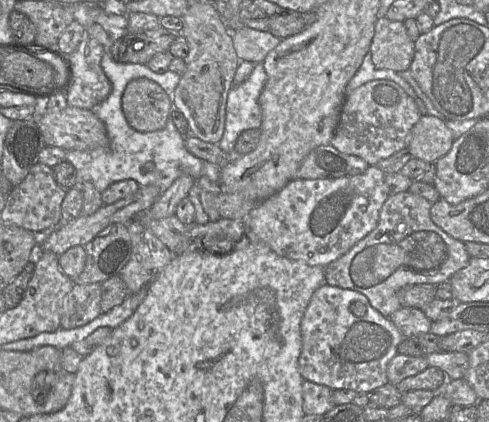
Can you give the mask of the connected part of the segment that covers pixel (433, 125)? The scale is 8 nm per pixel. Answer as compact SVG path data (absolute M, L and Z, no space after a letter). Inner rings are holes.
M424 114L411 130L407 149L412 158L435 163L449 152L453 141L452 131L442 120Z

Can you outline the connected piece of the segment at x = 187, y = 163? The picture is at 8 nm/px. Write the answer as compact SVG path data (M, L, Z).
M106 50L104 52L103 56L102 56L101 67L102 67L104 73L106 74L106 76L108 77L108 79L111 82L112 90L111 90L111 93L109 94L109 96L105 100L103 100L102 102L97 104L92 110L104 122L104 124L106 126L106 130L107 130L107 135L109 137L109 141L110 142L109 142L109 145L106 146L106 147L98 147L98 148L95 148L95 149L90 149L90 150L69 150L69 151L66 152L65 160L69 161L76 169L76 173L77 173L77 186L81 187L81 185L84 182L92 182L94 184L94 186L96 187L96 189L99 192L102 193L114 182L125 180L125 179L134 179L134 180L136 180L139 183L140 186L143 186L143 185L155 185L155 186L159 187L162 192L164 192L167 188L169 188L172 185L172 183L178 177L180 177L182 175L190 175L194 179L198 179L198 178L200 178L202 176L205 176L205 177L209 178L212 182L219 183L221 166L219 166L217 164L214 164L214 163L211 163L209 161L206 161L204 159L200 159L200 158L194 156L193 154L191 154L185 147L186 135L182 135L178 131L178 129L176 128L176 126L175 126L171 116L169 116L169 118L168 118L164 128L162 128L160 130L156 130L156 131L151 131L151 132L140 132L140 131L135 130L134 128L132 128L129 125L129 123L128 123L128 121L127 121L127 119L126 119L126 117L125 117L125 115L123 113L123 109L122 109L122 95L123 95L123 92L124 92L125 87L128 84L128 82L130 82L133 79L141 78L141 77L148 78L148 79L151 79L152 81L155 81L156 83L158 83L171 96L171 106L172 106L172 103L173 103L172 102L172 93L174 92L175 88L177 87L177 85L179 83L180 77L181 77L180 74L178 74L176 72L173 72L173 71L171 71L169 69L167 71L163 72L163 73L156 73L156 72L152 71L146 64L116 62L116 61L113 60L112 55L111 55L111 53L108 50Z

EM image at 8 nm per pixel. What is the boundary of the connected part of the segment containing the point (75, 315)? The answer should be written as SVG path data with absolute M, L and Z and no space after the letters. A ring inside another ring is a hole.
M101 283L74 284L62 307L60 327L74 329L100 316L101 287Z

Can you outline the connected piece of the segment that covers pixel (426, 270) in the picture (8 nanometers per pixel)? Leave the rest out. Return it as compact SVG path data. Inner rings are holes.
M410 191L390 195L380 210L375 229L325 267L326 283L364 294L376 310L390 317L401 307L401 289L449 281L471 257L464 242L448 235L432 221L431 207L428 200Z

